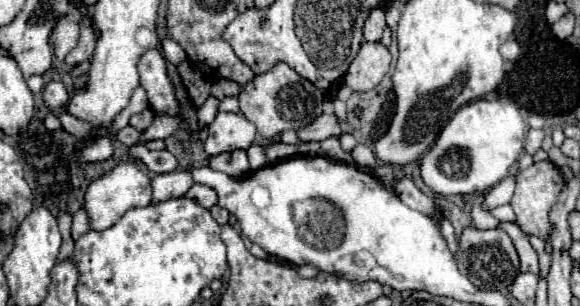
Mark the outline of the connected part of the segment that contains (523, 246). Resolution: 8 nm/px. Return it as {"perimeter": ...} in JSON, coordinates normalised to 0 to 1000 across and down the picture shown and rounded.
{"perimeter":[[[867,725],[860,739],[864,752],[871,752],[884,791],[888,791],[888,810],[895,824],[895,843],[898,843],[898,889],[919,889],[922,902],[929,902],[929,863],[926,863],[926,830],[922,817],[916,810],[912,784],[905,778],[905,765],[895,752],[891,732],[878,732],[878,725]]]}

